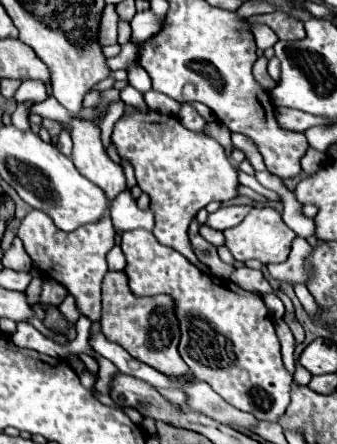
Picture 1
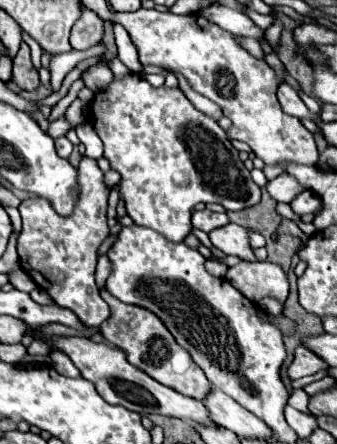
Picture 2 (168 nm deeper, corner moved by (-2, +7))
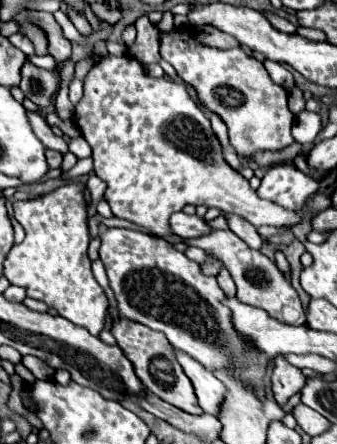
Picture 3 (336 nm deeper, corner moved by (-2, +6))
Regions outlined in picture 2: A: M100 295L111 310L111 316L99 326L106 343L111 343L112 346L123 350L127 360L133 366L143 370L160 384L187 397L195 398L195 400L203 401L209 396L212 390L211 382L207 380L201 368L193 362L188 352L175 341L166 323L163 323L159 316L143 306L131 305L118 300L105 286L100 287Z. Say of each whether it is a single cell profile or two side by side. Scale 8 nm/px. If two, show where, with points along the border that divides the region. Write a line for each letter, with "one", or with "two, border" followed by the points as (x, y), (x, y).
A: one

